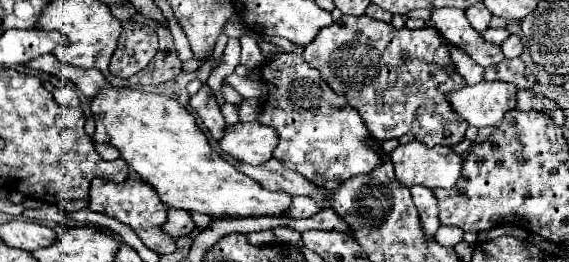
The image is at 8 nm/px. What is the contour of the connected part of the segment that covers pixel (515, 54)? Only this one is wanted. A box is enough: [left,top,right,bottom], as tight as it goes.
[501,36,523,58]

